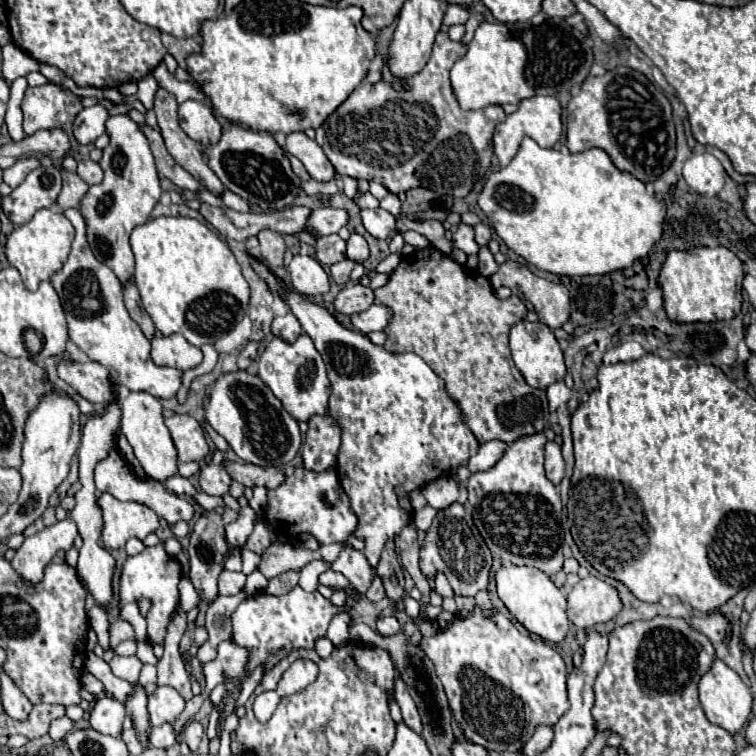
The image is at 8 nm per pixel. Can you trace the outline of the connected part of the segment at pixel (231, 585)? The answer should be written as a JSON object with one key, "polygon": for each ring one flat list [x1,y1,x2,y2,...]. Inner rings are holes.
{"polygon":[[223,569,219,577,219,595,235,595,245,585,246,575]]}

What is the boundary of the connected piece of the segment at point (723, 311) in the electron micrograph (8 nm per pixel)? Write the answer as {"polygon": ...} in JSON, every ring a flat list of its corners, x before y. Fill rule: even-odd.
{"polygon":[[691,249,689,253,685,253,685,251,671,251,669,255,667,255,667,261,665,261,665,265,661,267,661,273,659,273,659,279,657,279,657,283,659,283,659,287,661,287,661,291,663,291,663,307,665,307,665,311,667,311,667,319,671,319,671,321,677,321,677,323,711,323,711,321,729,321,729,319,733,319,739,311,741,311,741,301,743,301,743,295,741,295,741,283,743,283,743,277,745,277,745,273,743,273,743,263,741,263,741,259,733,253,733,251,729,251,729,249]]}

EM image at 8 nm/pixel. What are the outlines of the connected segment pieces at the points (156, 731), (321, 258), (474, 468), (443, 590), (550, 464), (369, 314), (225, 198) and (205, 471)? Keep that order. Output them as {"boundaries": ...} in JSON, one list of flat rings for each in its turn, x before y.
{"boundaries":[[[171,723,153,727,151,733,149,733,149,745,153,745,153,747,169,749,169,747,173,747,175,743,177,743,177,733,175,733,175,729,173,729]],[[339,235,319,237,315,251,317,251,317,261,321,265,333,265,345,259,345,241]],[[499,439,481,443,481,445,479,445,479,451,469,459,467,469,469,469,471,473,491,469,491,467,501,459,501,455,505,453,505,447,507,447,507,443,503,443,503,441,499,441]],[[443,573,435,575,435,589,441,597,453,597,453,589,451,589,451,585]],[[547,441,545,445,545,471,547,471,549,481,559,485,559,481,563,479,565,463,561,457,561,447,555,441]],[[373,303,367,311,351,315,351,321,355,329,359,329,361,333,373,333,373,331,385,331,391,317,393,317,393,311,389,307]],[[225,189,225,191,221,193,221,201,223,201,229,209,233,209,233,211,241,211,241,213,247,213,247,211,249,211,247,201,243,201,239,195,231,193,229,189]],[[215,449,211,453,211,461,201,469,201,477,199,477,201,489,209,495,225,495,229,491,229,483,231,477,225,469,225,453]]]}

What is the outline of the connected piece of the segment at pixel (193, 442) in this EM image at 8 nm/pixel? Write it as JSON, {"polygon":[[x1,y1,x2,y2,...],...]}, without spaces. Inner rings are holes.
{"polygon":[[171,415,165,419,165,425,171,431,171,439,177,447,179,461,201,461,209,455,203,429,197,419,193,419,191,415]]}

